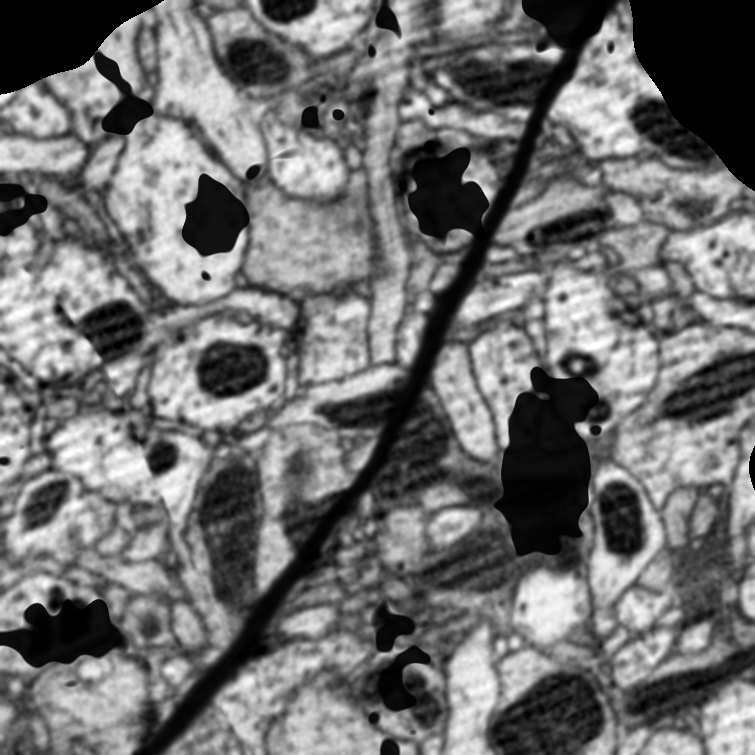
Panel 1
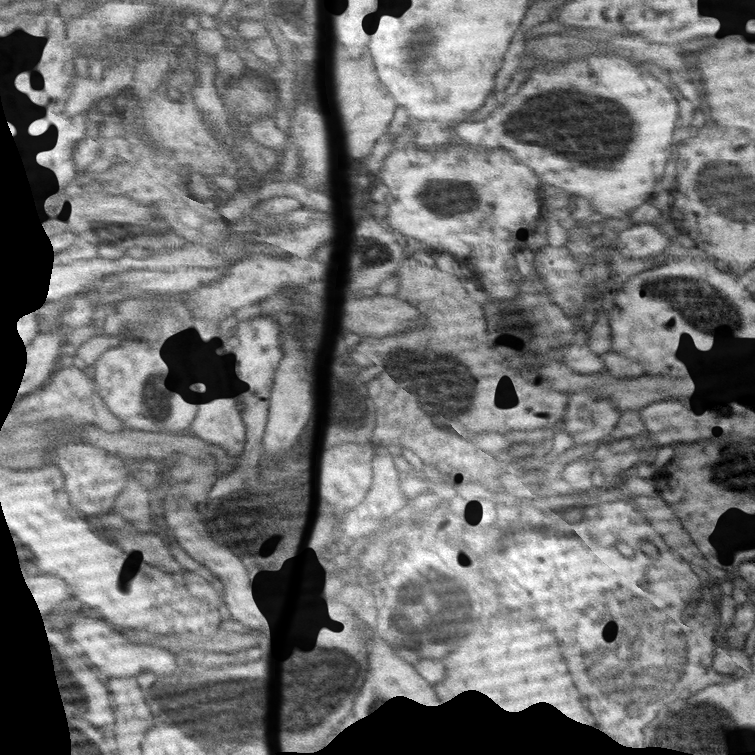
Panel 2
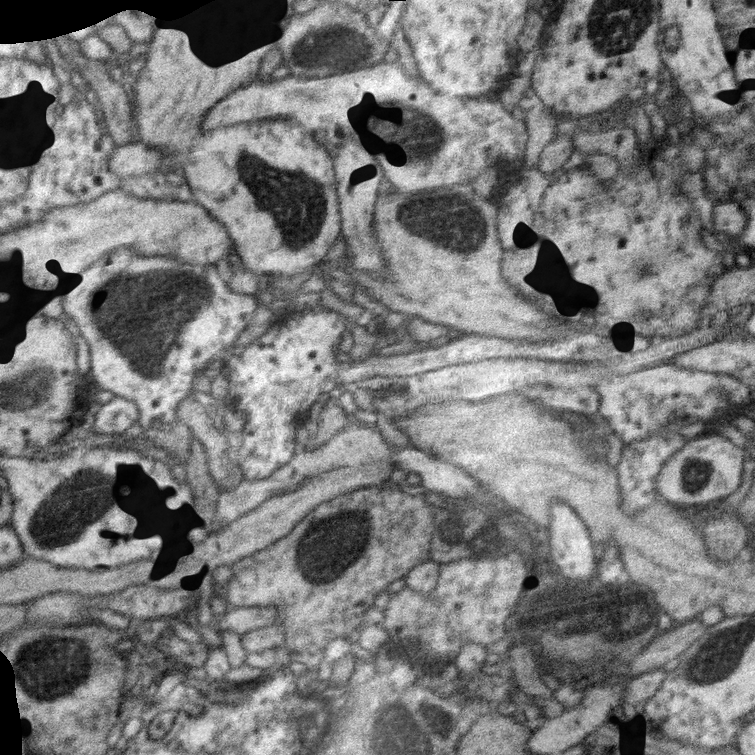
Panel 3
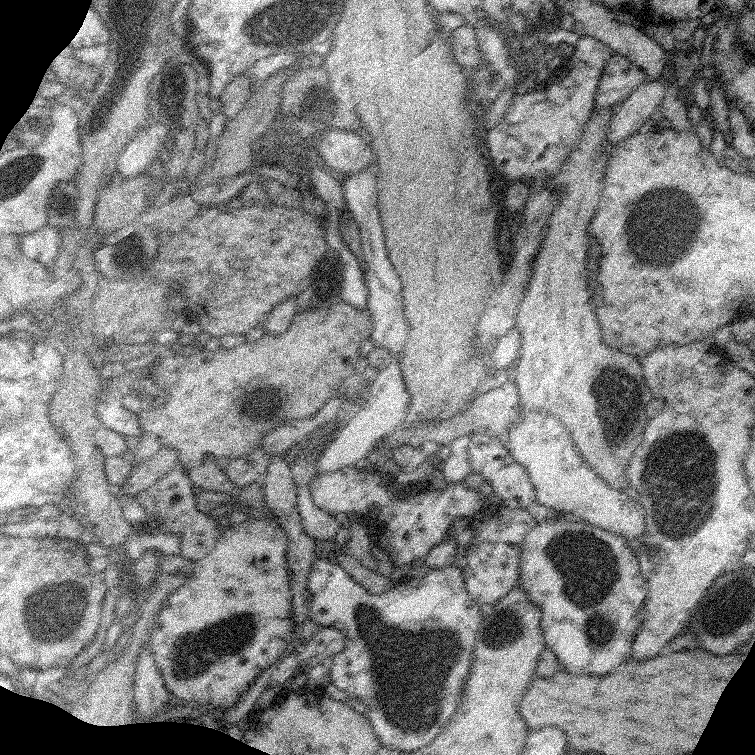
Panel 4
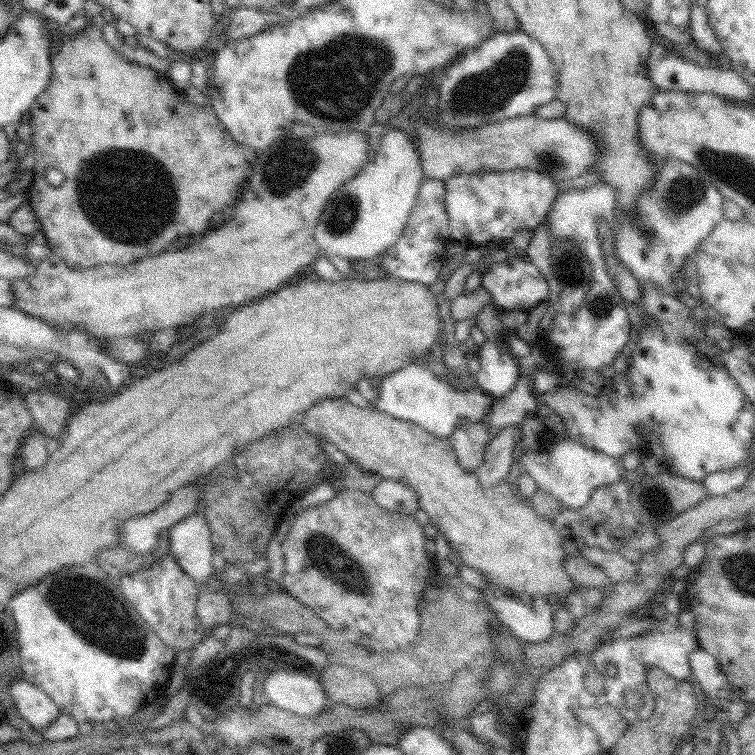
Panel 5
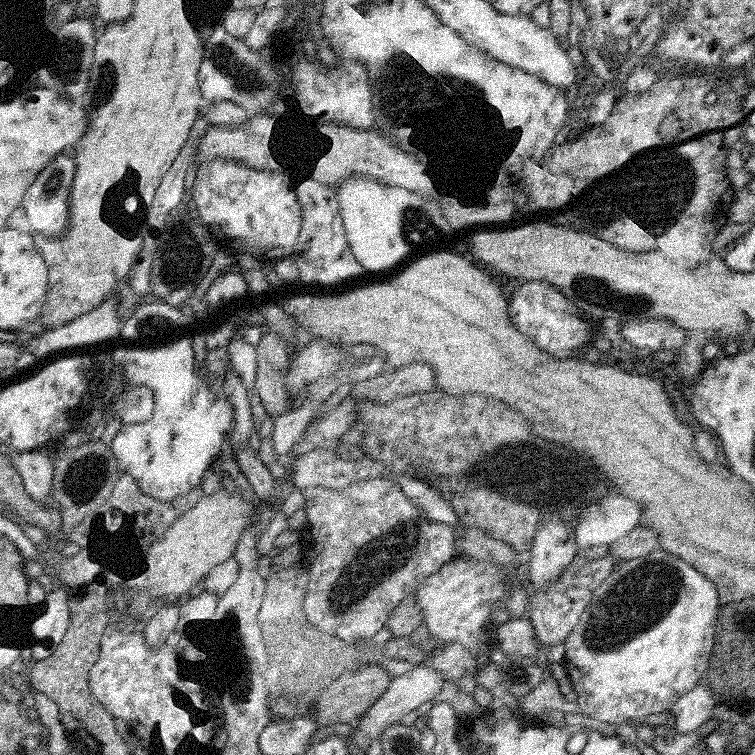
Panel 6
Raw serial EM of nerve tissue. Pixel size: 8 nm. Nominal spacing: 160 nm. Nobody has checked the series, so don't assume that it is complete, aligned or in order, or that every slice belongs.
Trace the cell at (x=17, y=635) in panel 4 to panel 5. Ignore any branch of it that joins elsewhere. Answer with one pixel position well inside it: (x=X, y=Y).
(x=752, y=600)

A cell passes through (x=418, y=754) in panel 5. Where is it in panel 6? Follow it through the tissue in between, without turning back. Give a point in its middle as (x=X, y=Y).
(x=287, y=740)

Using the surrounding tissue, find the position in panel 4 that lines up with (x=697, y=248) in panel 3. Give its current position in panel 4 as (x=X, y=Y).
(x=695, y=175)

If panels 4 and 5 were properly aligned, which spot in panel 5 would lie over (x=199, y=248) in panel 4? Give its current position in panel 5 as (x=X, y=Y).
(x=351, y=601)

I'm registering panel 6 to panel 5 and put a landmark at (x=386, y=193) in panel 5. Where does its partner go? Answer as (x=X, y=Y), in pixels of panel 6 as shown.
(x=361, y=199)

